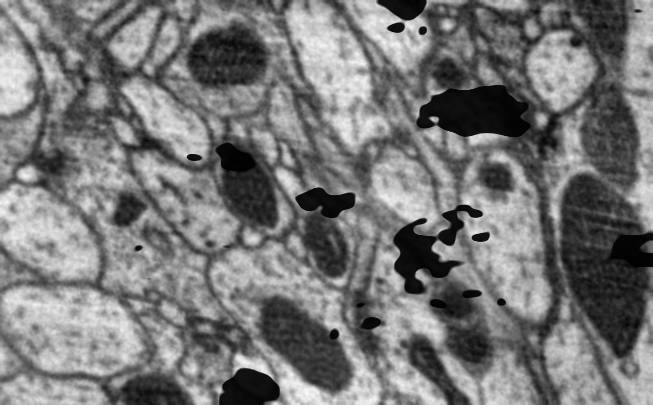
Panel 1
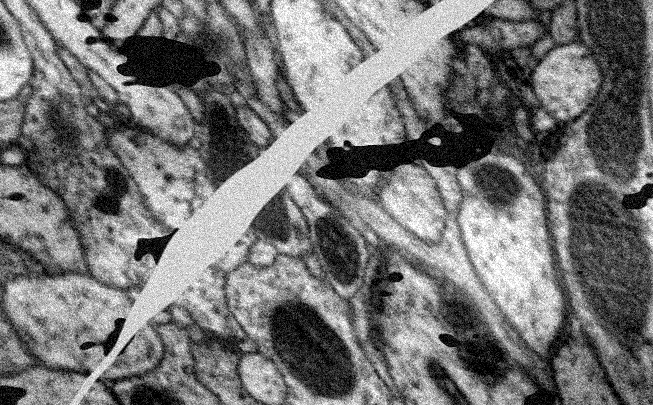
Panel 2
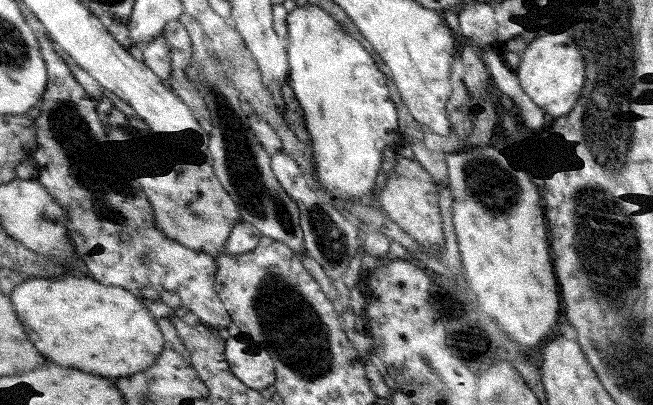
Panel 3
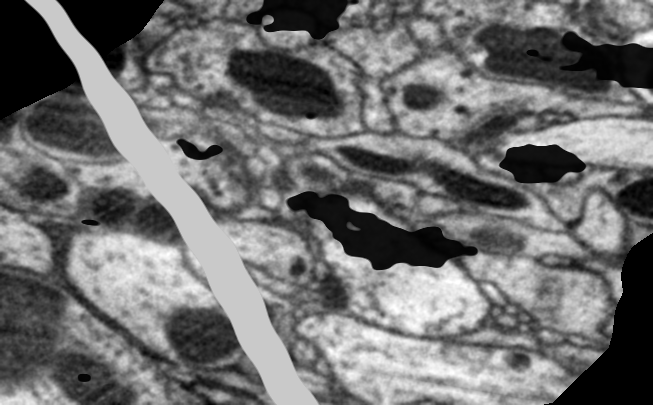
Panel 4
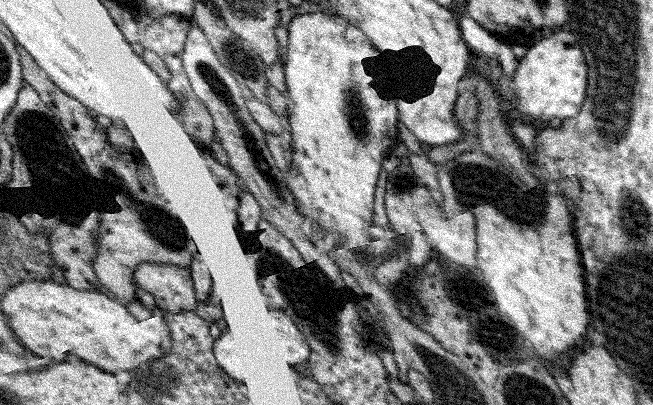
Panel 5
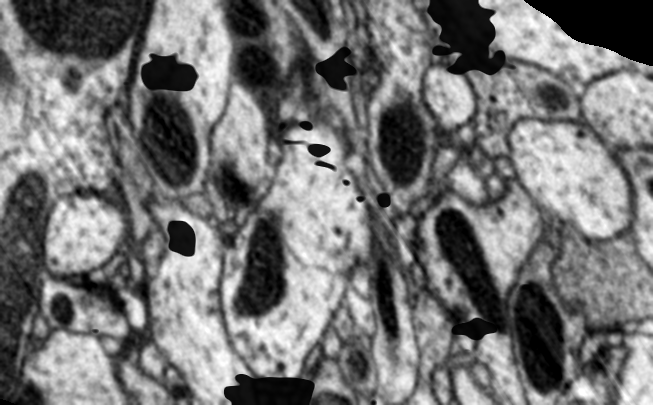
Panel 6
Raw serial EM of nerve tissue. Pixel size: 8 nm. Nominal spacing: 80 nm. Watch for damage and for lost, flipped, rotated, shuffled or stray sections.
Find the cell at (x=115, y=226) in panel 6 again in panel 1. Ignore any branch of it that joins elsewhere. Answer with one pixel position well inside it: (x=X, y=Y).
(x=561, y=68)

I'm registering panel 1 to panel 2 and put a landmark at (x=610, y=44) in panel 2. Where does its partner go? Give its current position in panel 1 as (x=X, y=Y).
(x=596, y=30)

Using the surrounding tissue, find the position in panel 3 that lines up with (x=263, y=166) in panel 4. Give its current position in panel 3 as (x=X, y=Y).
(x=360, y=275)

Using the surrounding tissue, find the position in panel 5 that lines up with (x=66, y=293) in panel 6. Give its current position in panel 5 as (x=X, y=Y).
(x=545, y=20)

